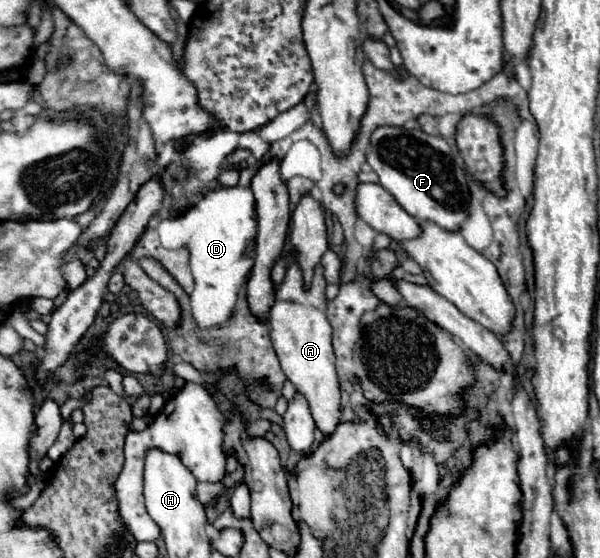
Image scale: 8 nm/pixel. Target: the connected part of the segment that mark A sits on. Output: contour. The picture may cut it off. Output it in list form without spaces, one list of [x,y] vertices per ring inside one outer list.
[[[292,254],[282,284],[274,288],[274,304],[270,306],[266,322],[286,378],[306,396],[316,426],[324,432],[324,436],[330,436],[340,422],[340,380],[334,368],[336,358],[332,352],[332,330],[326,318],[324,290],[326,280],[322,264],[314,270],[314,282],[310,282],[310,290],[306,290],[306,286],[302,286],[302,274],[298,274],[298,266],[294,266]]]

